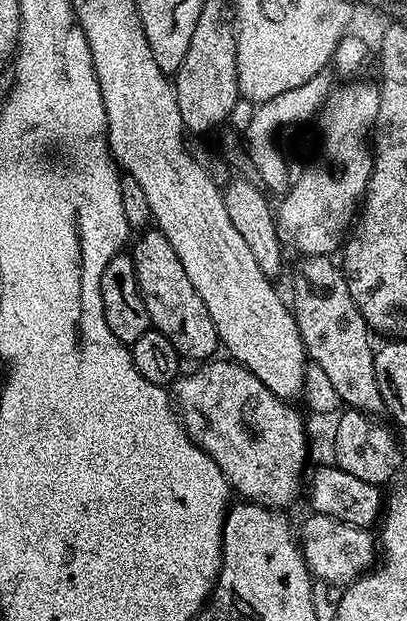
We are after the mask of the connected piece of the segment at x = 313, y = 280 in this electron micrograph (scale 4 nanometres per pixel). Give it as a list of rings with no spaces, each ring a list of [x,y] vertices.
[[[308,256],[300,259],[295,268],[293,311],[303,349],[314,364],[325,370],[340,401],[348,409],[379,418],[385,409],[375,373],[376,349],[371,348],[372,333],[361,310],[357,310],[357,302],[353,302],[353,294],[349,294],[342,267],[333,261],[331,256]]]

